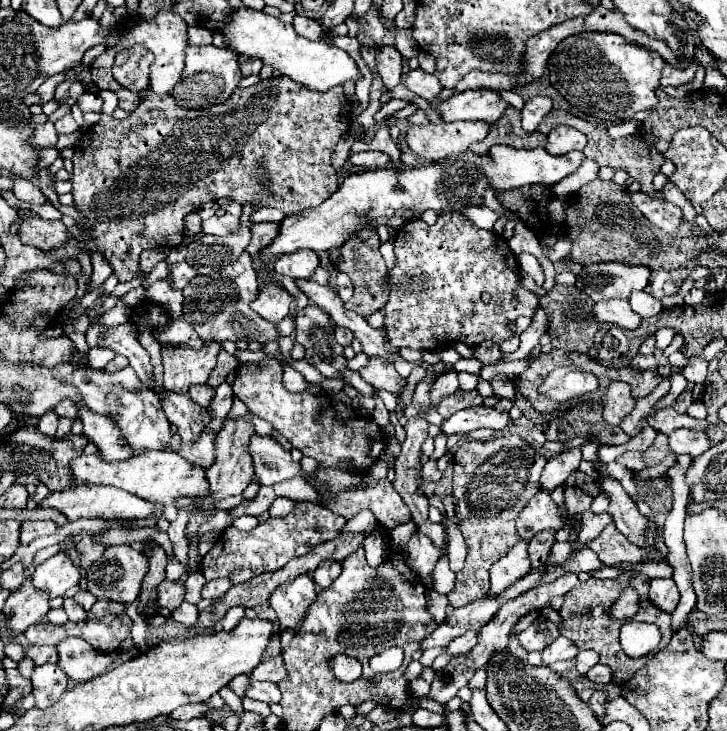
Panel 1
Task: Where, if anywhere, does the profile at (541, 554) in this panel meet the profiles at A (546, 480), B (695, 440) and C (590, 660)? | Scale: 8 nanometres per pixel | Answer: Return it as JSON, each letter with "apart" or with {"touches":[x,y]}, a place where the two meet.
{"A":"apart","B":"apart","C":"apart"}

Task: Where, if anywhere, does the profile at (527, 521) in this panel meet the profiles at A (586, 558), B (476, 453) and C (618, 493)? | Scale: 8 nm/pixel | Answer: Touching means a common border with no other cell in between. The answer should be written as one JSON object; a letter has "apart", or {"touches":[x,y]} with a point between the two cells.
{"A":"apart","B":{"touches":[515,524]},"C":"apart"}

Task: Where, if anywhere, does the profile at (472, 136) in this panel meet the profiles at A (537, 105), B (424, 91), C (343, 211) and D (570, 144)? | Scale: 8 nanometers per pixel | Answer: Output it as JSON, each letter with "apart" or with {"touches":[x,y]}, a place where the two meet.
{"A":"apart","B":"apart","C":{"touches":[451,156]},"D":"apart"}

